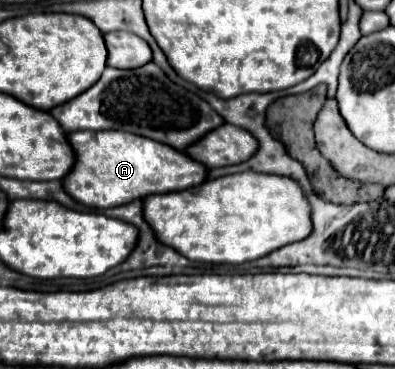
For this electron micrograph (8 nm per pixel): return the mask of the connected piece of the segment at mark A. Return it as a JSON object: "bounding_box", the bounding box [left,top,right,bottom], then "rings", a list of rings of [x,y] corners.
{"bounding_box":[63,132,209,208],"rings":[[[71,132],[69,142],[77,152],[75,168],[63,178],[65,190],[81,204],[91,208],[115,208],[131,200],[143,200],[151,194],[175,192],[199,186],[207,180],[209,168],[187,158],[187,154],[145,136],[131,132]]]}

